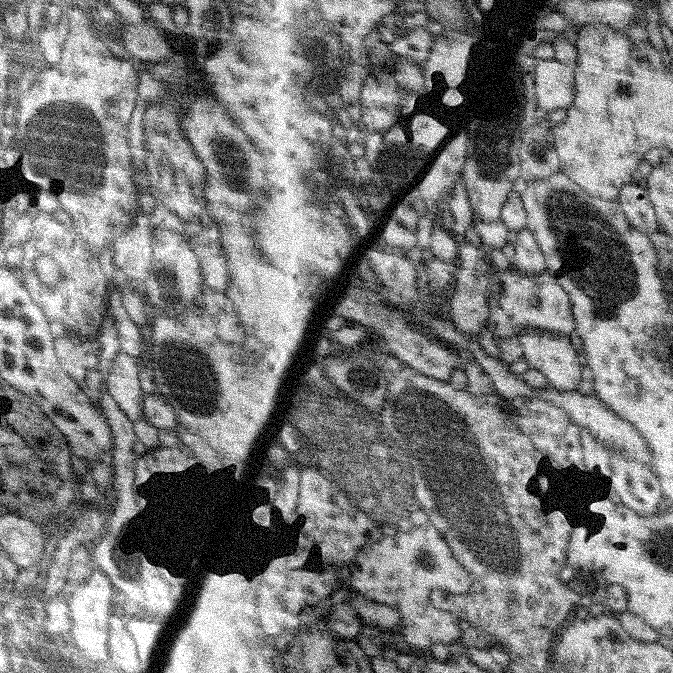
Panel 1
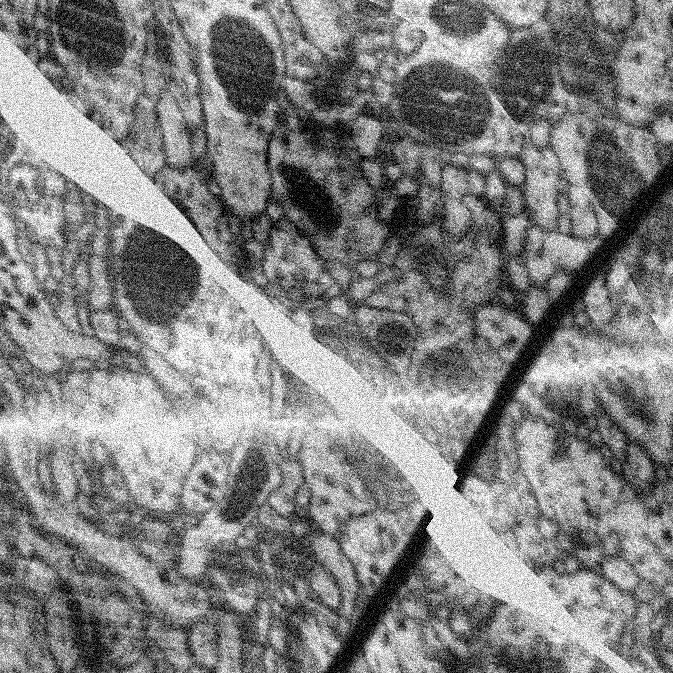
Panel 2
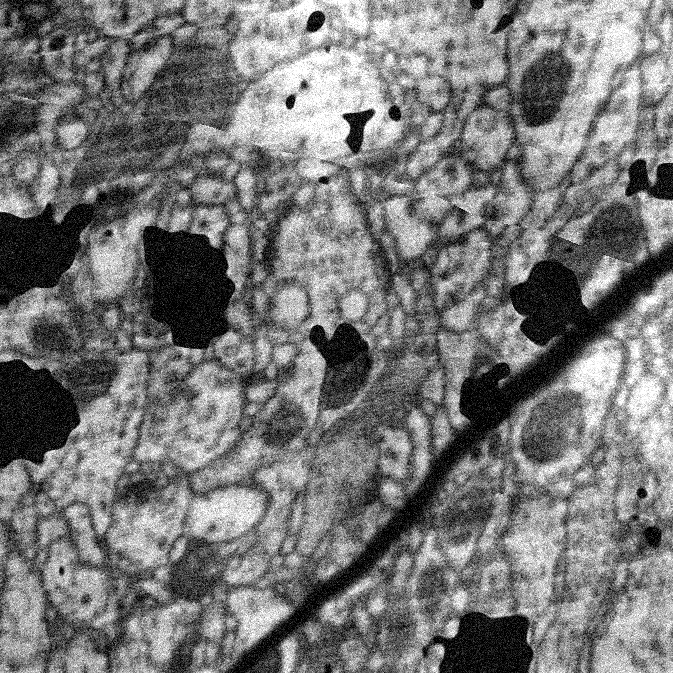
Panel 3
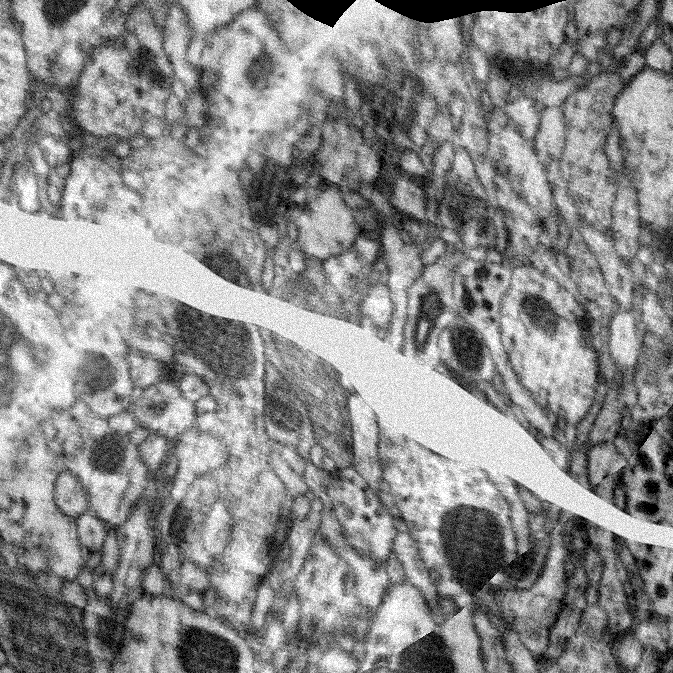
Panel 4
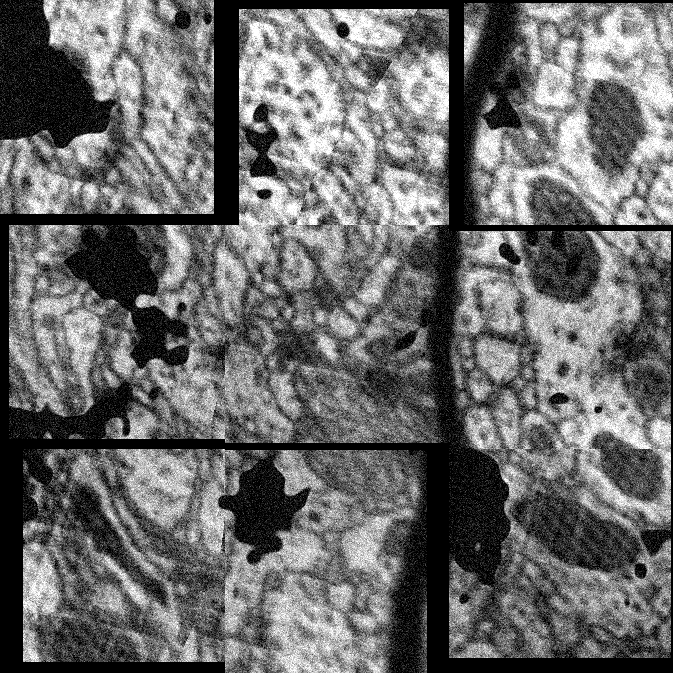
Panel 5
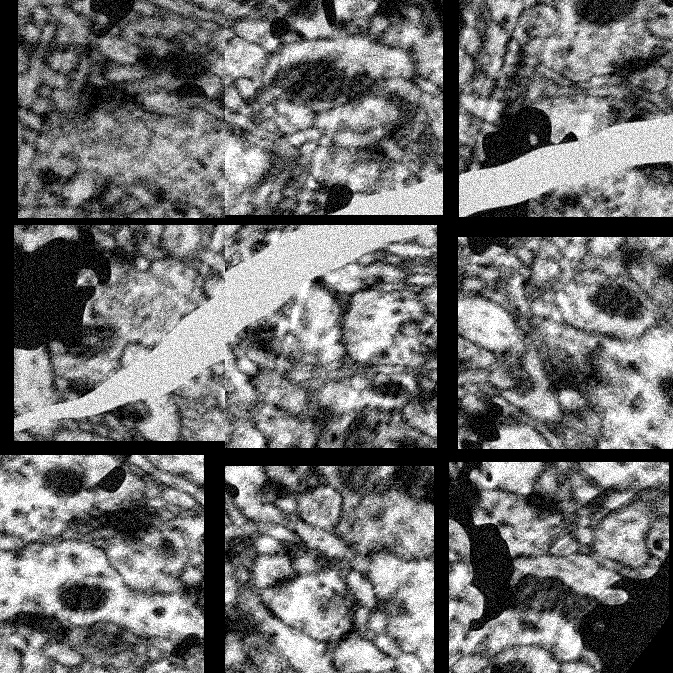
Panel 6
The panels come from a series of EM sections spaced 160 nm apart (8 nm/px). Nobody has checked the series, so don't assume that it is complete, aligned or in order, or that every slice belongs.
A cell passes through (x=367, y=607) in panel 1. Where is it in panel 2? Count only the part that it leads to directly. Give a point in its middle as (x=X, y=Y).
(x=326, y=551)

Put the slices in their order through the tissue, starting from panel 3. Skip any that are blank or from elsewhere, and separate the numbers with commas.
3, 4, 2, 1, 5, 6

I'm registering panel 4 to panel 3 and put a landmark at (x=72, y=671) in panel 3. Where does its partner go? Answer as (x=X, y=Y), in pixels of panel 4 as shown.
(x=47, y=61)

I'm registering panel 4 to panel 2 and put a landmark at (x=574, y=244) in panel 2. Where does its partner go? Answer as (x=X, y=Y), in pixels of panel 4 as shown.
(x=99, y=512)

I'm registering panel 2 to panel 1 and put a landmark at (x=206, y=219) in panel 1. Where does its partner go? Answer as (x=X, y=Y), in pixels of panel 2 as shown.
(x=212, y=115)

